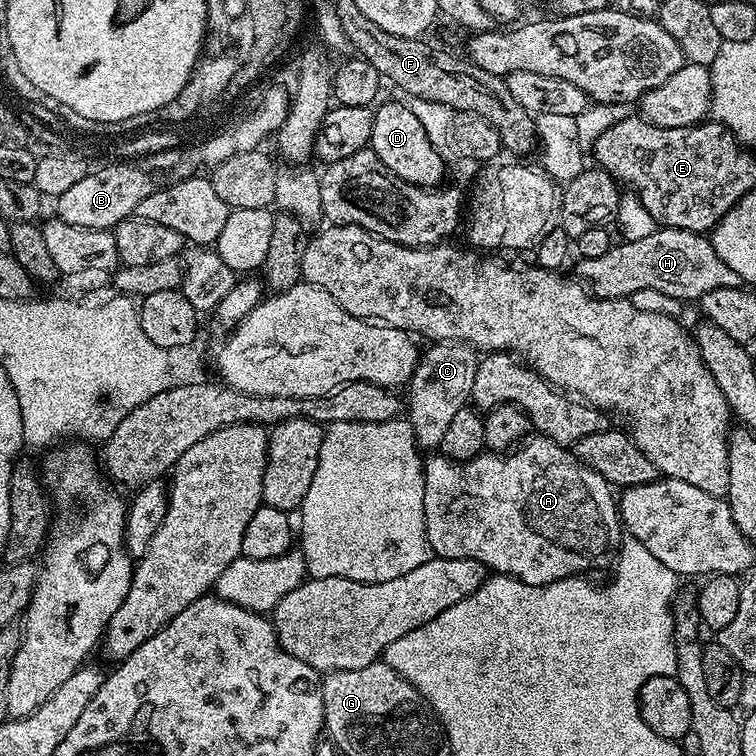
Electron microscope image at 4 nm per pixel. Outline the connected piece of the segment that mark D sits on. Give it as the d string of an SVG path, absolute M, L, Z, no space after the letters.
M392 100L389 104L381 103L372 113L374 128L372 130L371 150L376 157L398 178L414 186L434 188L445 183L444 160L441 149L434 146L427 137L426 130L418 122L417 116L407 103Z

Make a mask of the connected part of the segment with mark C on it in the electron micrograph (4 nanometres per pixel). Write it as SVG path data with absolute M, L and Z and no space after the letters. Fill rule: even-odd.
M436 342L428 346L428 349L423 349L414 374L406 385L406 419L421 449L439 449L454 414L458 414L458 410L469 403L477 363L477 349L467 342Z

